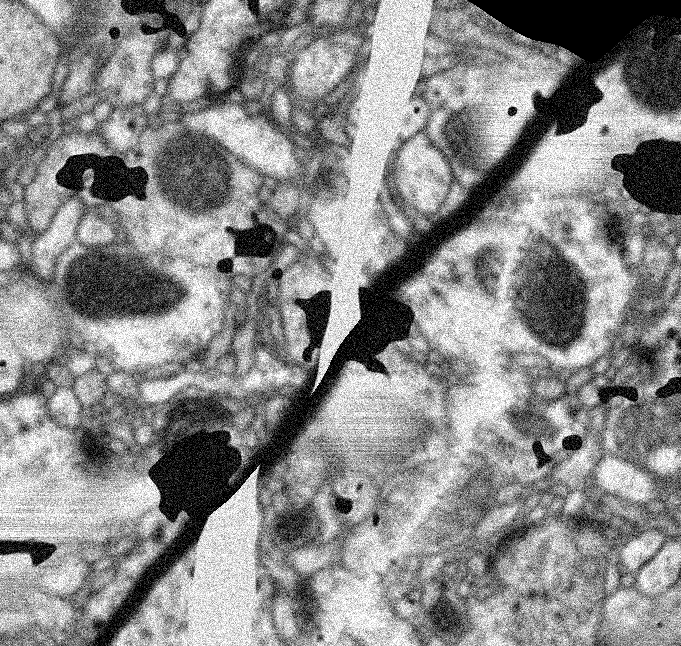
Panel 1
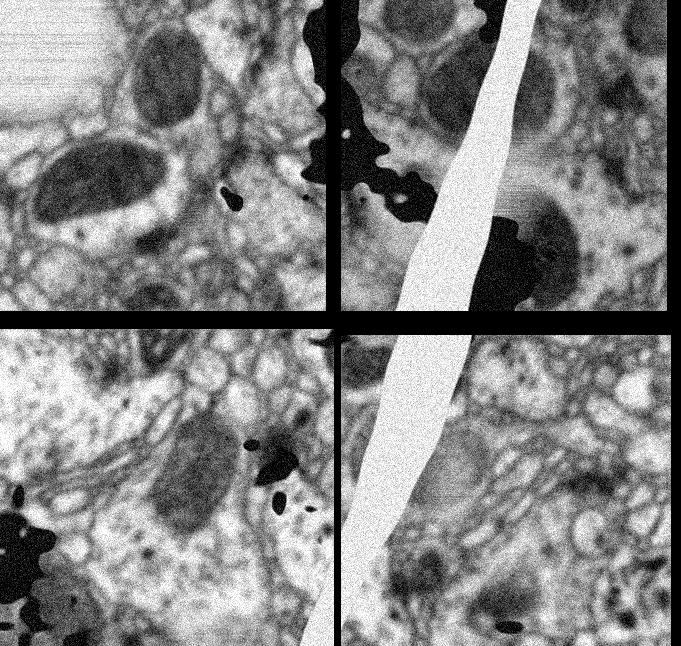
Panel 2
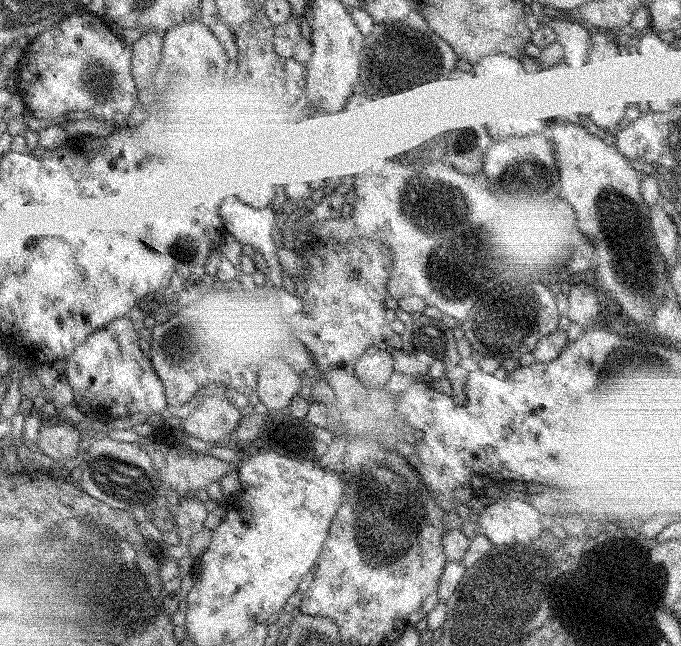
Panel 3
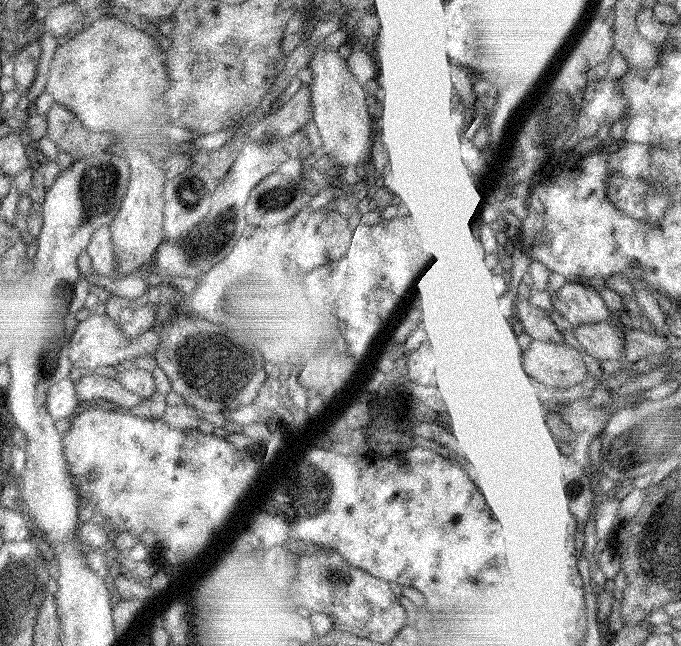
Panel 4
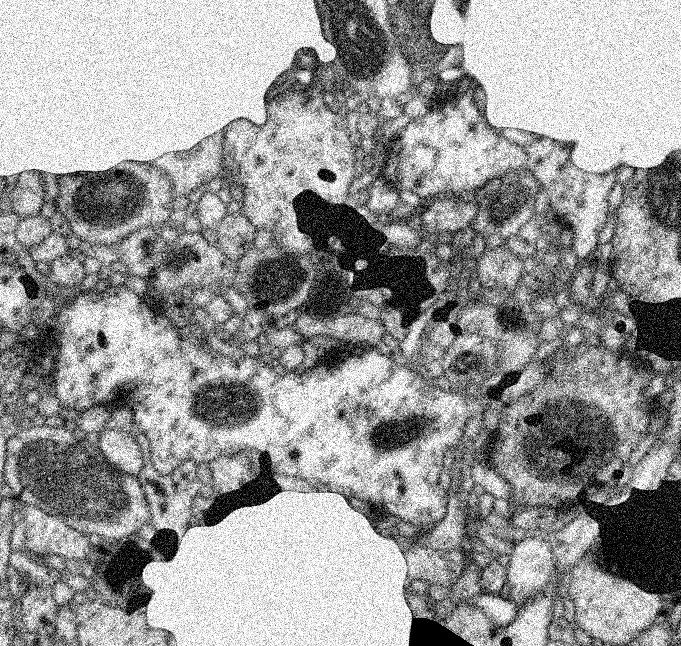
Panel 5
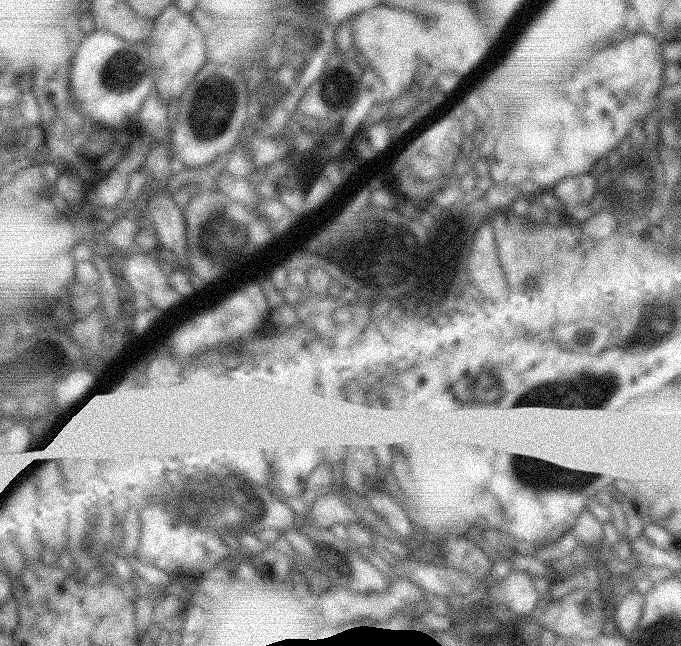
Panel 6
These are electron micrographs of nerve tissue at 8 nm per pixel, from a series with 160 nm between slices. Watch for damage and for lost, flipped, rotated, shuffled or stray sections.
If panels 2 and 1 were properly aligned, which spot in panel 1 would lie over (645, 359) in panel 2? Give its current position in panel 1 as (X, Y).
(645, 395)

